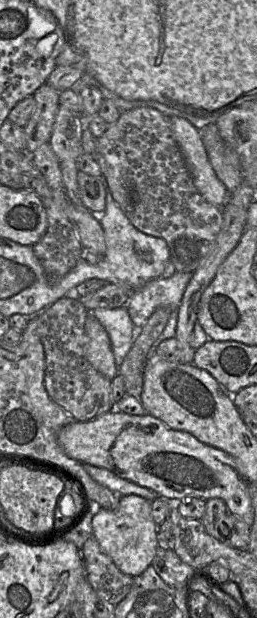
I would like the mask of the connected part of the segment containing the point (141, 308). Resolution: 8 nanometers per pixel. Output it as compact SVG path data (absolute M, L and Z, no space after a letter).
M175 272L170 278L159 277L133 291L127 303L127 309L134 326L143 328L158 308L167 307L178 311L192 275Z

